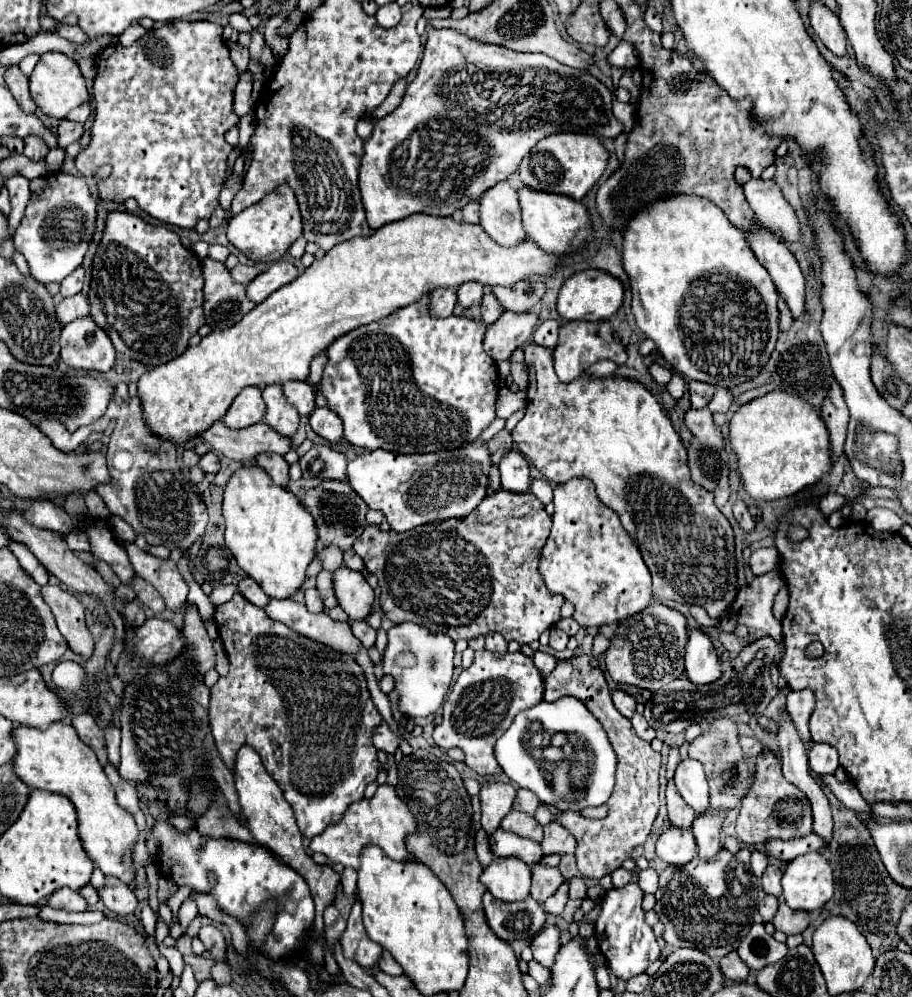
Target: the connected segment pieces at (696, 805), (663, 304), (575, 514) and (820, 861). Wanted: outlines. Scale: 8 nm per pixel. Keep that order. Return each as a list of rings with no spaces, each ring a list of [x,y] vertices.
[[[682,759],[676,767],[674,781],[676,781],[678,793],[696,813],[708,811],[708,783],[704,777],[702,763],[694,759]]]
[[[674,195],[652,203],[628,223],[622,261],[630,277],[632,313],[638,329],[656,343],[662,357],[684,379],[734,389],[754,379],[768,363],[780,331],[778,293],[768,271],[754,259],[744,233],[730,225],[720,207],[696,195]]]
[[[572,479],[554,487],[554,525],[540,551],[540,573],[550,593],[560,593],[574,605],[574,621],[588,627],[620,623],[650,605],[650,571],[624,531],[618,515],[598,501],[592,481]]]
[[[806,853],[788,863],[782,879],[784,901],[792,909],[816,911],[834,895],[834,875],[830,863],[820,853]]]

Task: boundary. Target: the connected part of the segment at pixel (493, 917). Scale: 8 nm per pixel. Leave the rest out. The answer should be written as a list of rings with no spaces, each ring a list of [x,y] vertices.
[[[490,891],[484,893],[484,913],[490,929],[504,941],[514,939],[528,939],[530,935],[538,933],[546,921],[544,909],[528,897],[526,901],[504,903],[494,899]]]

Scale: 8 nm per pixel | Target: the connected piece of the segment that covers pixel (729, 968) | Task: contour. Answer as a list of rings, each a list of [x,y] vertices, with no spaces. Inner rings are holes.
[[[730,953],[730,955],[724,955],[720,959],[720,967],[722,967],[722,973],[726,975],[728,981],[742,981],[748,977],[750,969],[746,967],[746,963],[742,963],[742,959],[738,959],[738,953]]]

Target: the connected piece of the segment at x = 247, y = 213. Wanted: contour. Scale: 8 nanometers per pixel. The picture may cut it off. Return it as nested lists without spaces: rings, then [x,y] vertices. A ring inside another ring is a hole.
[[[280,185],[278,189],[268,193],[260,203],[232,217],[228,221],[226,235],[228,241],[254,263],[268,261],[270,257],[272,261],[278,261],[282,255],[286,255],[288,247],[302,235],[302,217],[298,211],[298,201],[294,197],[294,191],[288,185]]]

